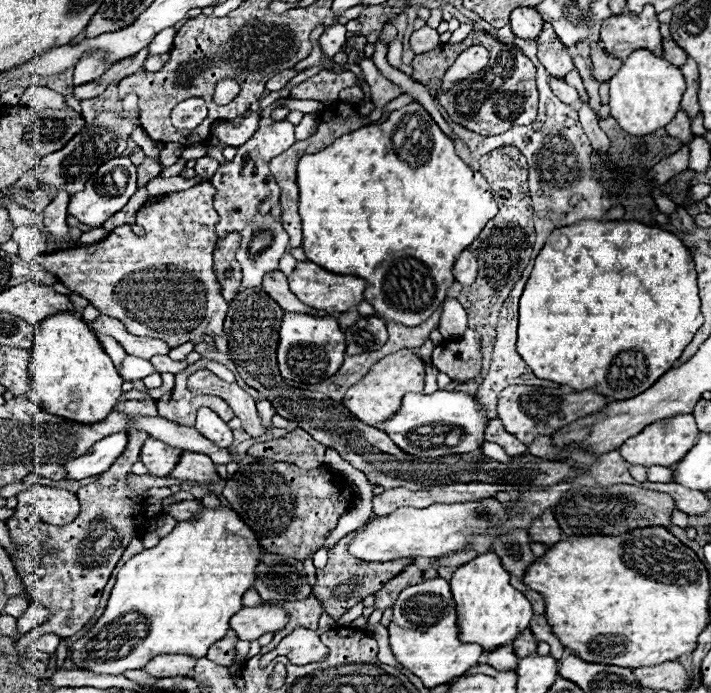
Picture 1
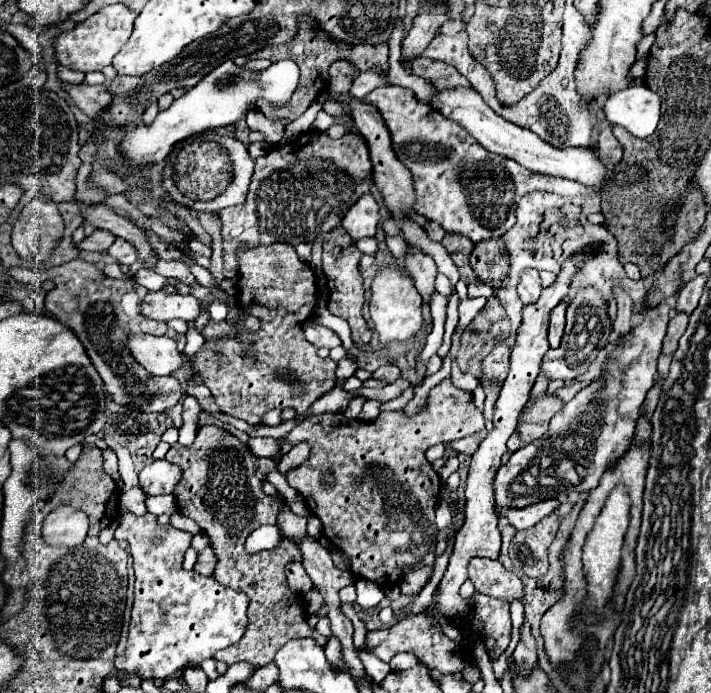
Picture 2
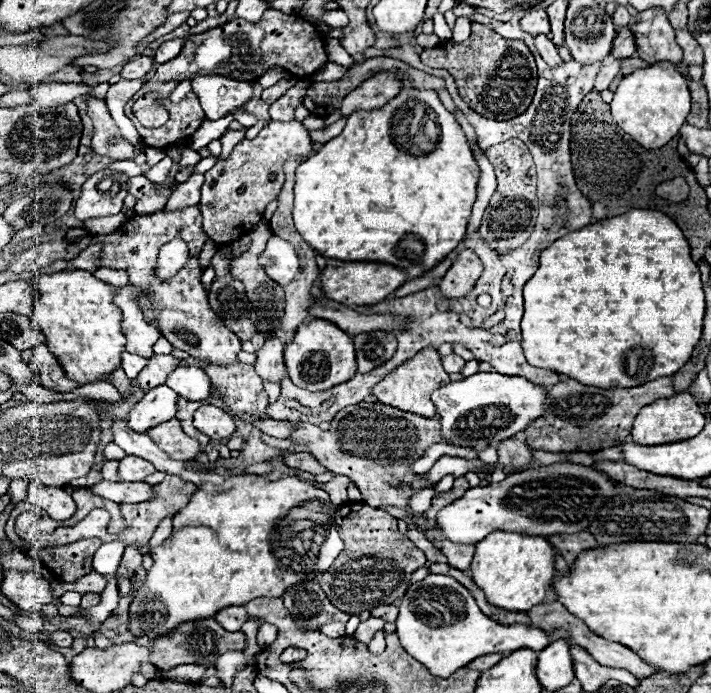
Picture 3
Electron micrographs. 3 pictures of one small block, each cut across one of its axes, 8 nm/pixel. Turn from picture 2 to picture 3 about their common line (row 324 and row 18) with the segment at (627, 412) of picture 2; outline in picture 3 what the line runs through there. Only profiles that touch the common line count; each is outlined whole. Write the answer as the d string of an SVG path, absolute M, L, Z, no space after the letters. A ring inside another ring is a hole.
M650 8L638 14L638 22L630 24L638 56L648 62L668 60L678 64L682 60L682 48L674 40L674 28L670 26L662 8Z

